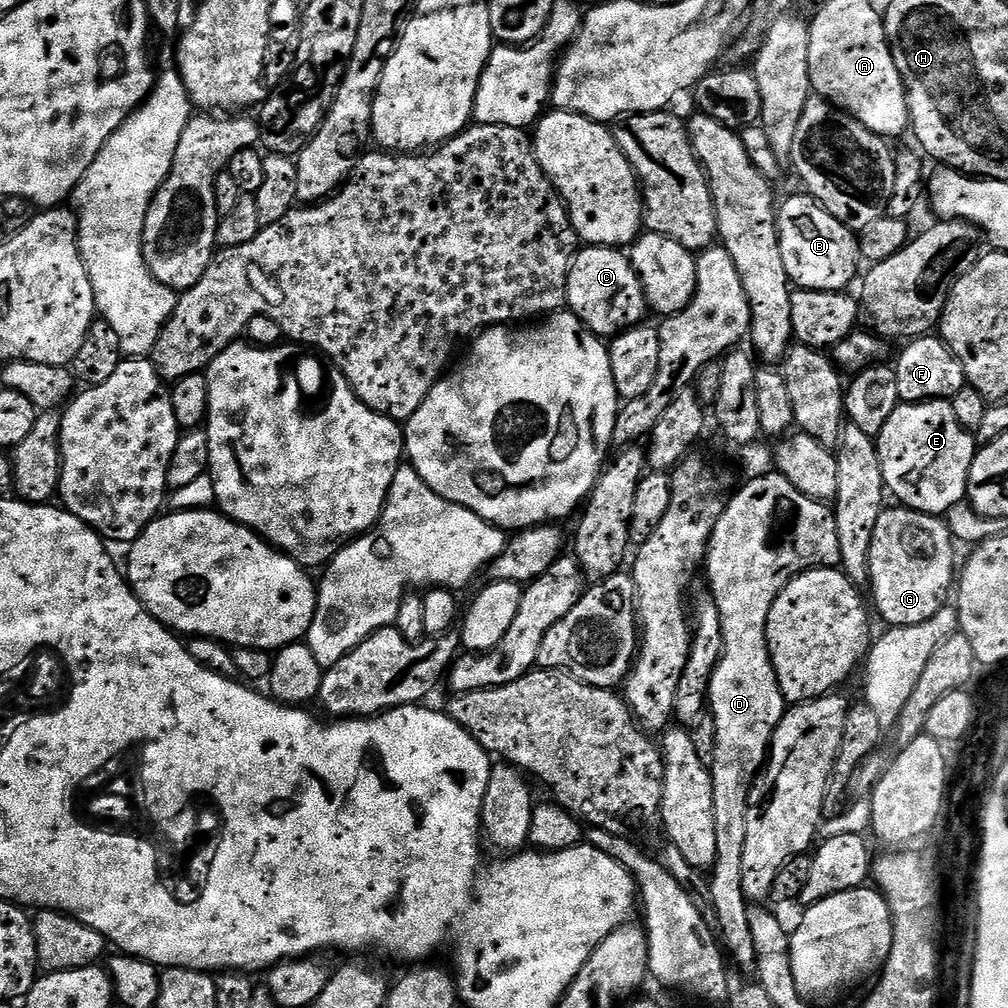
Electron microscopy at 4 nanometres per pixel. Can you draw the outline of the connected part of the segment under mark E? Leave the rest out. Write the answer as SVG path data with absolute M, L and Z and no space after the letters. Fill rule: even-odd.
M926 400L922 404L905 404L901 402L894 410L894 414L890 414L890 419L886 422L886 426L882 426L880 435L875 437L876 449L878 450L878 458L882 466L882 478L884 479L885 489L889 493L892 492L897 496L899 503L905 508L913 508L915 512L925 512L931 516L943 517L944 512L951 510L955 504L964 504L968 495L968 479L970 478L970 466L974 462L978 451L978 441L973 433L968 432L958 422L958 418L954 418L954 406L951 400Z

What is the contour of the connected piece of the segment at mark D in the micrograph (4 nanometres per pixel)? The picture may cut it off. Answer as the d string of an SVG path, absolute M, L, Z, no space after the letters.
M774 471L766 474L765 477L753 476L744 480L745 484L735 493L731 493L728 505L724 508L722 518L718 518L718 522L712 531L712 539L708 542L708 554L706 557L706 572L708 568L708 580L712 596L716 599L718 606L718 614L722 622L722 638L724 639L724 649L722 650L722 658L718 662L718 666L714 670L714 674L708 683L708 702L707 707L712 712L712 721L710 727L716 738L716 745L712 747L712 758L710 761L710 771L712 773L712 785L714 786L714 830L718 833L718 850L716 851L716 861L710 869L710 899L712 902L712 912L715 927L718 929L719 939L722 941L723 947L726 949L727 955L730 957L731 963L736 966L744 966L740 964L755 965L756 951L754 950L754 934L750 930L750 907L749 901L744 899L744 891L742 890L742 854L746 847L746 822L750 811L750 803L748 799L752 796L752 776L759 777L762 769L765 767L768 759L768 754L772 746L772 739L776 733L776 728L782 722L786 711L786 701L782 690L778 686L778 678L776 671L772 665L770 658L770 650L768 649L768 639L766 638L766 622L770 618L770 606L774 606L774 602L778 598L778 594L782 594L782 590L794 577L800 576L803 572L810 568L834 568L840 563L840 550L838 548L838 526L836 525L836 517L833 509L827 503L811 500L806 494L802 494L793 484L791 484L782 473Z

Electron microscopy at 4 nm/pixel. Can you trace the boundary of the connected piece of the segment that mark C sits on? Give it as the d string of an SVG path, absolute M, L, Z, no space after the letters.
M584 246L577 251L568 272L567 307L601 338L615 338L627 328L645 323L650 309L644 287L631 259L618 248Z

